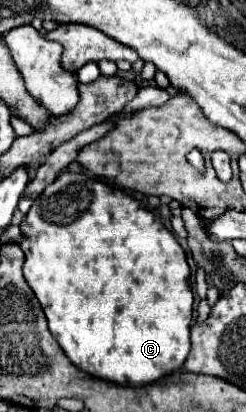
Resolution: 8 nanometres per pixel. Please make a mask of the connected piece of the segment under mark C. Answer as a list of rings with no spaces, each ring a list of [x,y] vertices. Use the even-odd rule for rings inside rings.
[[[62,171],[54,179],[54,183],[50,183],[42,191],[42,195],[38,199],[34,199],[28,215],[20,223],[20,231],[22,231],[20,247],[26,255],[24,277],[46,313],[50,333],[56,337],[56,341],[60,343],[60,347],[64,349],[64,353],[70,357],[70,361],[76,367],[80,367],[88,375],[96,375],[98,379],[106,379],[106,381],[112,381],[118,385],[128,385],[128,387],[142,387],[142,385],[154,383],[160,377],[182,367],[182,363],[190,351],[190,321],[192,321],[192,303],[194,303],[194,295],[192,295],[192,287],[190,287],[190,267],[186,263],[186,255],[184,255],[180,243],[162,225],[162,221],[152,211],[146,209],[146,205],[142,201],[128,195],[124,189],[112,187],[92,175]]]

